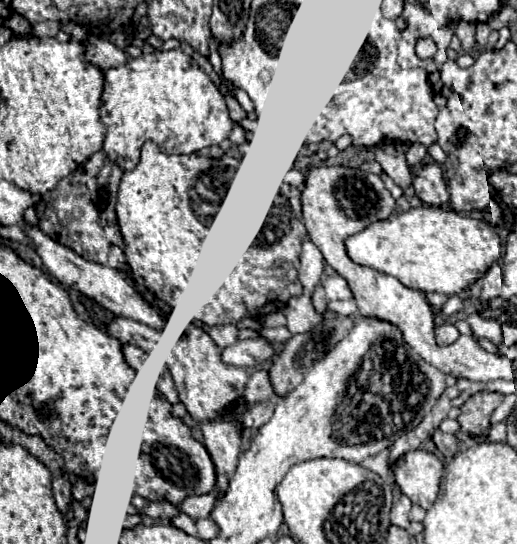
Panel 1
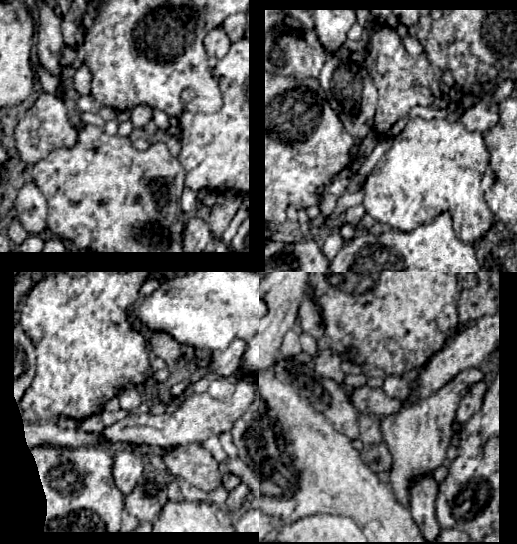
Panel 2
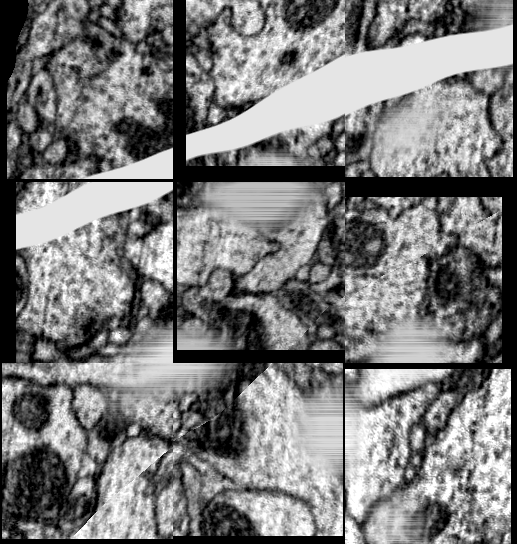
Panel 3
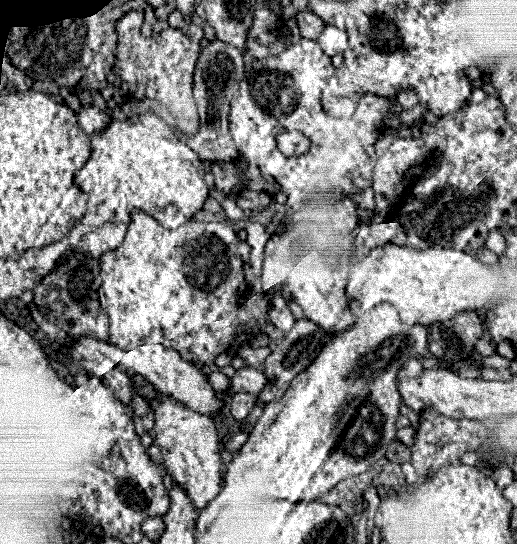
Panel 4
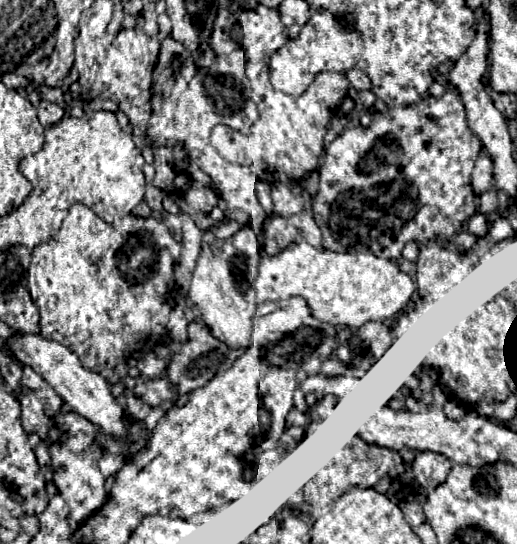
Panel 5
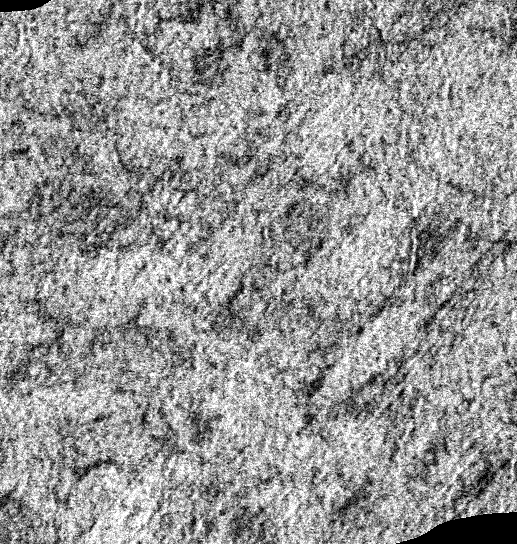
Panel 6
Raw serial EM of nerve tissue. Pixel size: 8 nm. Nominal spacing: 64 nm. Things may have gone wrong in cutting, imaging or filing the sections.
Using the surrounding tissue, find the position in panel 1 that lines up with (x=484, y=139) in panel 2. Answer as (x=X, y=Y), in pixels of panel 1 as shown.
(x=105, y=78)

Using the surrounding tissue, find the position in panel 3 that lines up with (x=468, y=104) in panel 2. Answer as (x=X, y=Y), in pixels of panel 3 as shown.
(x=469, y=26)

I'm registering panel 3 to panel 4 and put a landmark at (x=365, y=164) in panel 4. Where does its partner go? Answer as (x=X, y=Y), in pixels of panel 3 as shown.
(x=221, y=82)

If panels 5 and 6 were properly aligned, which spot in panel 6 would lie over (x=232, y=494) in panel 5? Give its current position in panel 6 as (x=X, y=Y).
(x=221, y=459)

